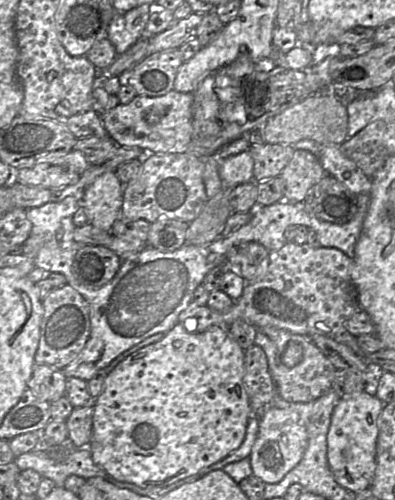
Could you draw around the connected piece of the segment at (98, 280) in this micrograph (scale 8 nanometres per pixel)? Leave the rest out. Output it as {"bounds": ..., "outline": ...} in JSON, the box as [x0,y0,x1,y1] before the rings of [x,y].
{"bounds":[73,245,121,289],"outline":[[[81,245],[73,260],[77,279],[88,288],[98,289],[114,278],[121,258],[104,245]]]}

